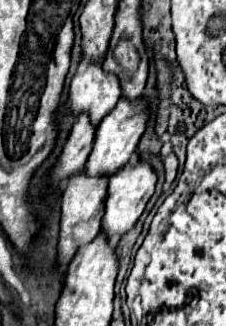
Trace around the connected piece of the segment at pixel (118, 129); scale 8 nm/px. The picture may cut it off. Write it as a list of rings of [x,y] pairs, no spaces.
[[[138,100],[138,106],[130,106],[130,102],[118,102],[118,106],[110,112],[110,116],[106,116],[96,128],[96,138],[92,144],[92,152],[86,160],[84,174],[86,176],[112,176],[120,168],[124,168],[138,146],[138,140],[146,126],[146,118],[148,118],[148,110],[142,100]]]

